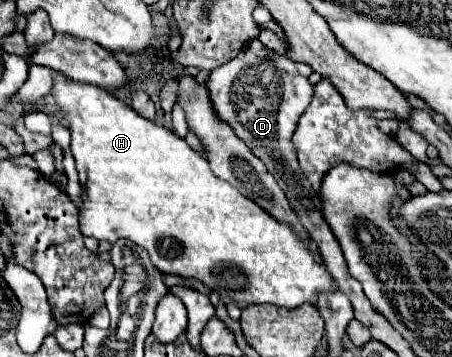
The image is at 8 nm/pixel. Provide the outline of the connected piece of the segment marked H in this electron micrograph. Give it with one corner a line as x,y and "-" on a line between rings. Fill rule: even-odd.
53,73
51,93
71,127
71,151
81,185
79,231
85,237
111,243
117,239
131,239
149,253
153,267
161,273
199,279
225,301
273,303
293,309
301,303
315,303
319,293
329,291
333,283
331,275
323,263
315,261
315,255
297,239
293,229
271,219
257,203
213,175
209,161
171,129
137,115
137,111
109,91
75,83
61,73

